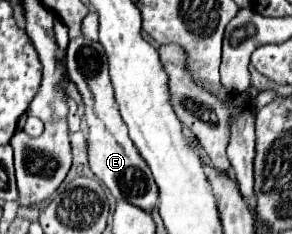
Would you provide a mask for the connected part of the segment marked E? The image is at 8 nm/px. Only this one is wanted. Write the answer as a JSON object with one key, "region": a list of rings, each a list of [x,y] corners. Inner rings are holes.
{"region":[[[86,37],[70,39],[66,49],[66,65],[68,65],[68,77],[78,85],[78,91],[84,101],[84,121],[88,123],[90,169],[118,201],[134,203],[136,207],[150,213],[158,201],[158,187],[154,185],[150,167],[146,165],[146,161],[142,161],[142,155],[130,141],[128,129],[118,113],[102,45]]]}

